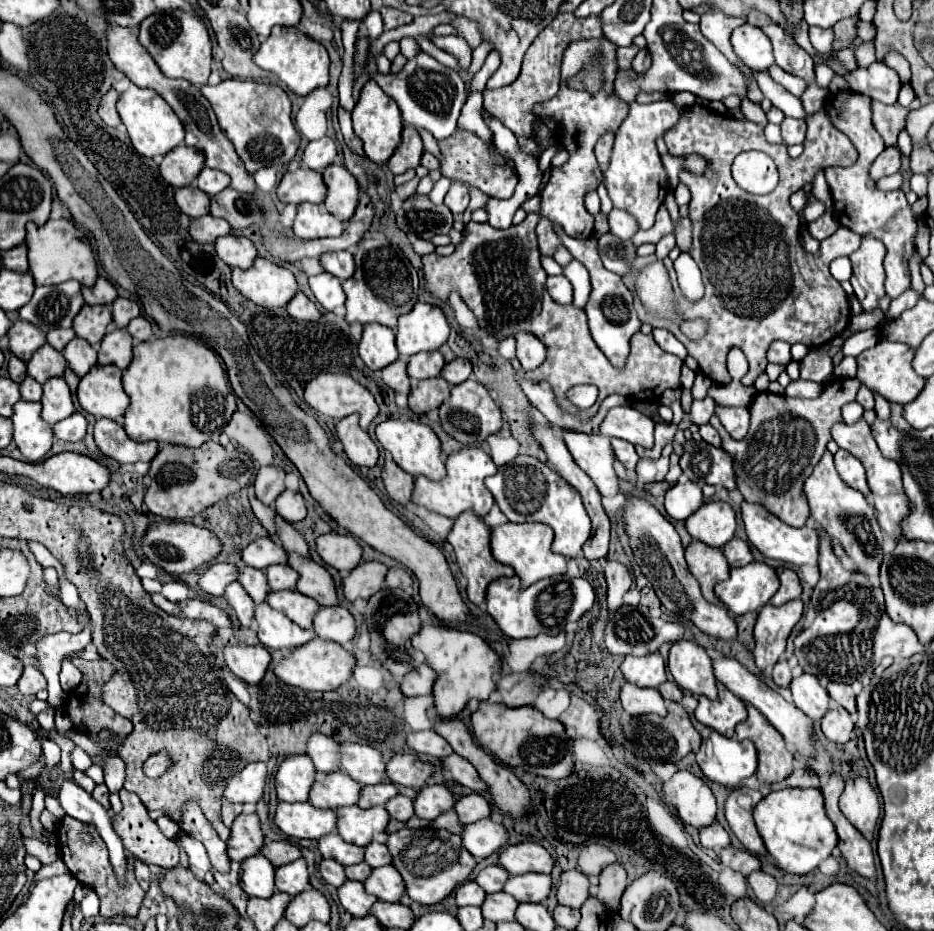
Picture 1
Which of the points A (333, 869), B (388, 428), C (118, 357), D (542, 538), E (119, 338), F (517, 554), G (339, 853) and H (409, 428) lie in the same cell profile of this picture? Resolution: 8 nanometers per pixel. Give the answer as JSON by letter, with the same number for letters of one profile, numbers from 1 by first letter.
{"A":1,"B":2,"C":3,"D":4,"E":3,"F":4,"G":5,"H":2}

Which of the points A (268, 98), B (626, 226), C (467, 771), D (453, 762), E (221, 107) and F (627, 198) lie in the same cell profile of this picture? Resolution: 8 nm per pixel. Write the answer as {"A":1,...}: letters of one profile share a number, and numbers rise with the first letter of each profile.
{"A":1,"B":2,"C":3,"D":3,"E":1,"F":4}

